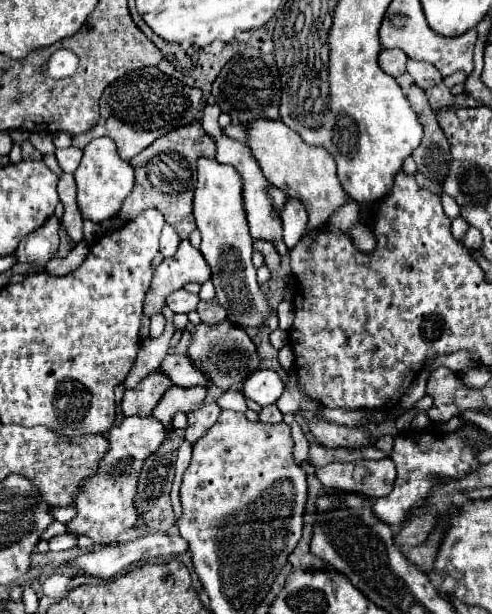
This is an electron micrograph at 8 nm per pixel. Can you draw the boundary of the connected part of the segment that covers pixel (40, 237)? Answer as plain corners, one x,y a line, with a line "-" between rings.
53,215
41,229
29,233
21,239
17,247
17,261
19,263
35,263
45,265
51,257
55,257
59,247
59,219

